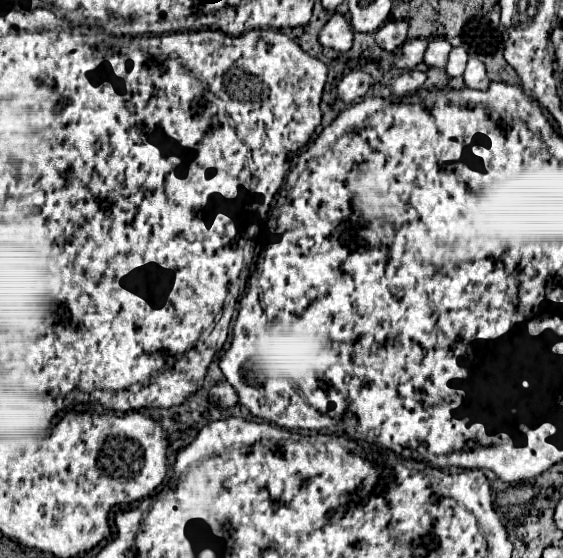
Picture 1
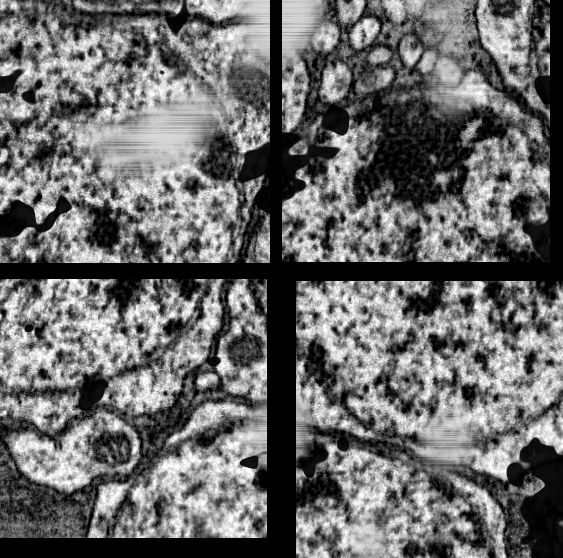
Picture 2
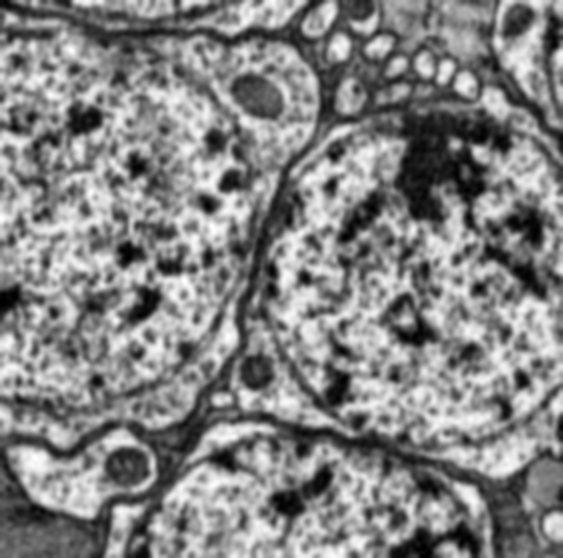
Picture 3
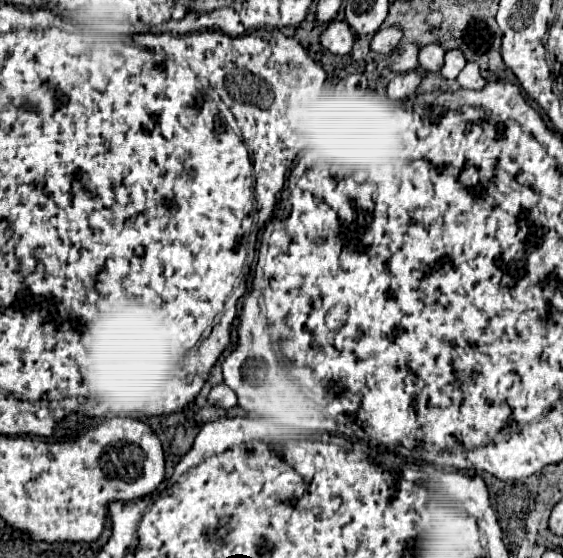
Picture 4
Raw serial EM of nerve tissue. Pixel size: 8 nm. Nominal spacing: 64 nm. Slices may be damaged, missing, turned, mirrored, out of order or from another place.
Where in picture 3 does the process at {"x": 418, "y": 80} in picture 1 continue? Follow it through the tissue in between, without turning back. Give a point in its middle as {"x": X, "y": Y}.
{"x": 399, "y": 91}

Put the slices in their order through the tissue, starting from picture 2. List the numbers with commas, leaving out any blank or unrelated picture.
2, 3, 4, 1

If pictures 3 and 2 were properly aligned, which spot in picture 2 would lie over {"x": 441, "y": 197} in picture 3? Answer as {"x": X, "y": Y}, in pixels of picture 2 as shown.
{"x": 427, "y": 180}

